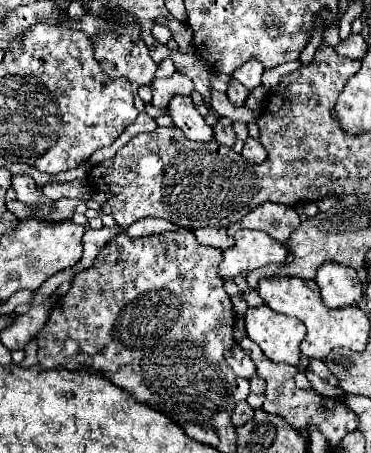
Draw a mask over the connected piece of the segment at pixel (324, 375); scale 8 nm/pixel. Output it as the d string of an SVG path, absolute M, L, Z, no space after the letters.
M311 359L311 361L309 361L309 365L307 365L307 369L309 369L309 371L313 371L315 375L319 375L321 379L329 381L331 371L329 371L329 367L325 365L325 361L321 361L321 359Z

